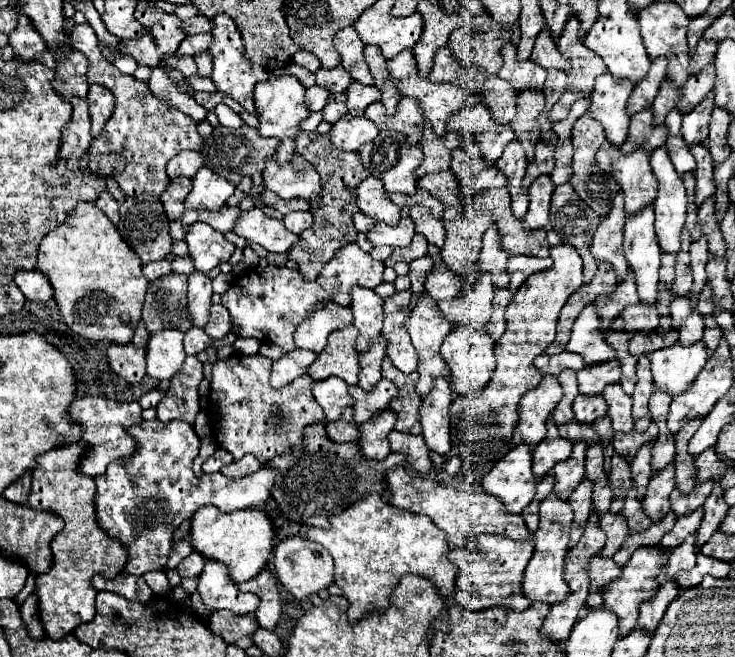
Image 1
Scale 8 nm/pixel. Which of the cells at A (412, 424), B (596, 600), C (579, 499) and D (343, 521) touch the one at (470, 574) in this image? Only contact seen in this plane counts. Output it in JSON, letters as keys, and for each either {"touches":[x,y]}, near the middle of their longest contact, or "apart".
{"A":"apart","B":"apart","C":"apart","D":{"touches":[455,566]}}

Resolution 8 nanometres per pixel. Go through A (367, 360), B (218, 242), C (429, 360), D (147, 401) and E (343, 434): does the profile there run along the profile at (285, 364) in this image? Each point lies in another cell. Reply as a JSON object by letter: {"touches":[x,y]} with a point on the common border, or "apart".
{"A":"apart","B":"apart","C":"apart","D":"apart","E":"apart"}

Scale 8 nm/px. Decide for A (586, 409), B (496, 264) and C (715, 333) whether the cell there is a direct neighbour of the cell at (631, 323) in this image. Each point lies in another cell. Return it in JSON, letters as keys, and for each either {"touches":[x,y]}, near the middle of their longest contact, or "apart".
{"A":"apart","B":"apart","C":"apart"}

